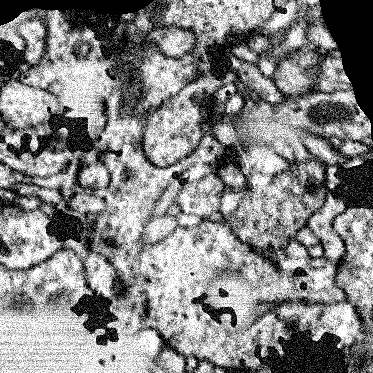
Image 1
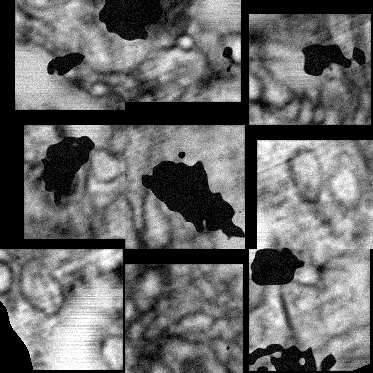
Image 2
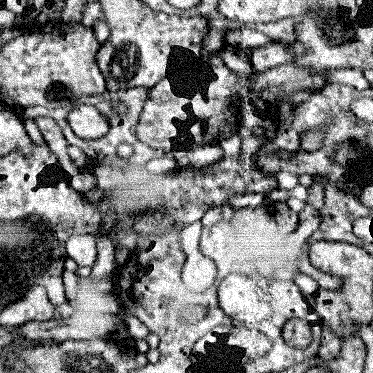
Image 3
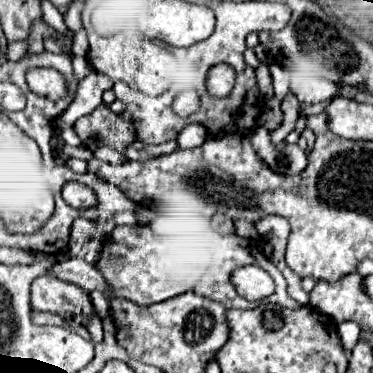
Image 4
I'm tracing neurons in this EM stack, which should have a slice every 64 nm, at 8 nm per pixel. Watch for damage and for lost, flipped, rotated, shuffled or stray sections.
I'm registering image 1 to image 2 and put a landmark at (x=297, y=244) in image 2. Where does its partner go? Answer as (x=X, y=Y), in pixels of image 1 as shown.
(x=286, y=266)

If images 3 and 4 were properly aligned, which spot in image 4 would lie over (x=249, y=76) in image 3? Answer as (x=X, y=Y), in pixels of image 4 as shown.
(x=82, y=279)

